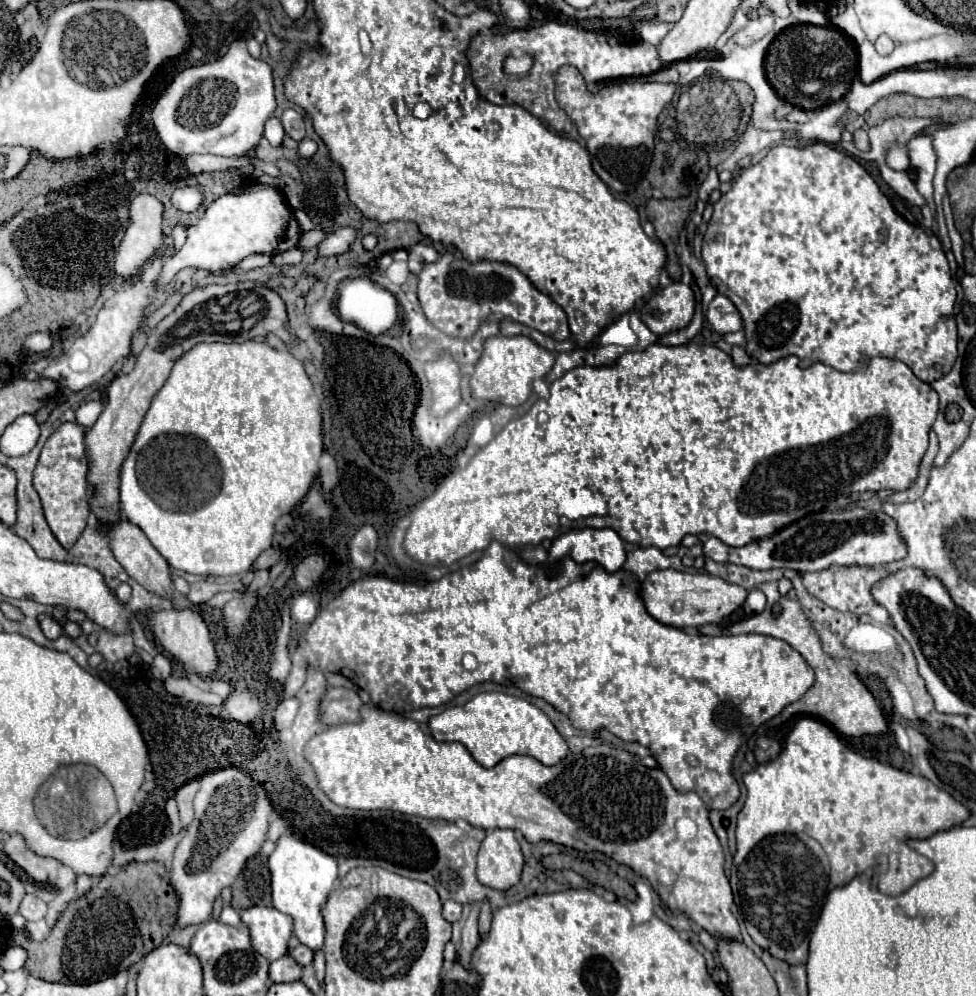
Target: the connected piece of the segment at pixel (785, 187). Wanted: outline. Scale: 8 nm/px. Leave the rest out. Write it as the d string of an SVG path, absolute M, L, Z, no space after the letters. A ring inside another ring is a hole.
M821 143L807 147L773 147L759 163L747 167L733 187L715 203L713 217L703 235L703 263L709 281L721 295L727 295L743 317L743 329L747 337L747 353L763 365L771 365L787 355L799 357L799 367L807 367L815 361L831 365L839 371L855 371L861 357L889 357L903 361L917 379L933 383L951 371L957 357L957 325L953 319L955 305L955 283L943 253L943 247L935 235L927 235L923 229L907 223L893 207L891 201L881 193L873 177L849 155Z

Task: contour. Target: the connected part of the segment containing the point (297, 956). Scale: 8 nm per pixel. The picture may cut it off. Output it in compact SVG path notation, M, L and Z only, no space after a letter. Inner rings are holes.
M295 945L295 947L291 947L289 949L289 953L287 953L289 957L293 957L299 965L311 965L313 963L313 951L309 949L309 947L305 947L305 945Z

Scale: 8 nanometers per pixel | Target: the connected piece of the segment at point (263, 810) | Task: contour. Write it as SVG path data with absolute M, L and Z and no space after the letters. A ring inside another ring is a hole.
M227 767L201 777L201 789L195 795L195 819L177 845L171 867L171 885L179 899L177 929L201 925L209 919L215 897L223 887L233 885L245 861L261 849L271 813L273 807L263 785L241 769Z

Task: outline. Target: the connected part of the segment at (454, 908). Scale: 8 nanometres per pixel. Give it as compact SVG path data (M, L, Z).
M453 899L445 901L445 903L443 903L443 917L445 917L449 923L457 921L457 919L461 917L461 905L459 905L459 903L455 903Z

